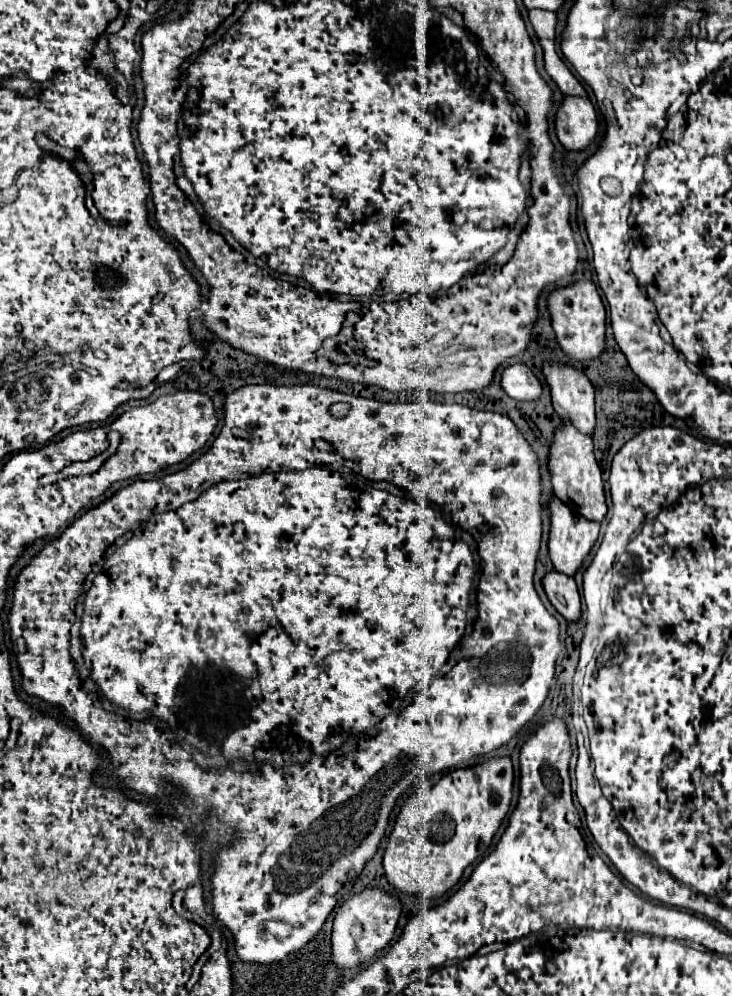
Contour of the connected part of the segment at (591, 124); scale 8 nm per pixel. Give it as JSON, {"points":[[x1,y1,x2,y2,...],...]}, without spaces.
{"points":[[566,96,556,114,556,136,566,150,580,152,598,136,596,108,588,98]]}

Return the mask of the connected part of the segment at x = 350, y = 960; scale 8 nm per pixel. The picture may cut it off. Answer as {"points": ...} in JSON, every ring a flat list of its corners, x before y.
{"points":[[376,888,364,890,352,898,348,898,334,916,332,930,332,962,338,970,352,970,360,966,364,960,374,958,378,950,382,950,394,936,396,922,400,918,400,900,388,896]]}

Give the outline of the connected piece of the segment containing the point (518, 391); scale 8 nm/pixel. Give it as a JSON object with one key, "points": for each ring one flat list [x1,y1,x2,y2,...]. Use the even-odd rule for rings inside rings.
{"points":[[512,364,502,372,502,388,510,398,522,402,532,402,542,396,540,380,524,364]]}

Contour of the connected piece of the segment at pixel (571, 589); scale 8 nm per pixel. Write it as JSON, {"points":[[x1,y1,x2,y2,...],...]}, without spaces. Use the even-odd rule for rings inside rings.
{"points":[[552,570,550,574,544,576,544,590,546,590,550,604,568,622,576,622,580,618,580,596,578,596,574,578]]}

